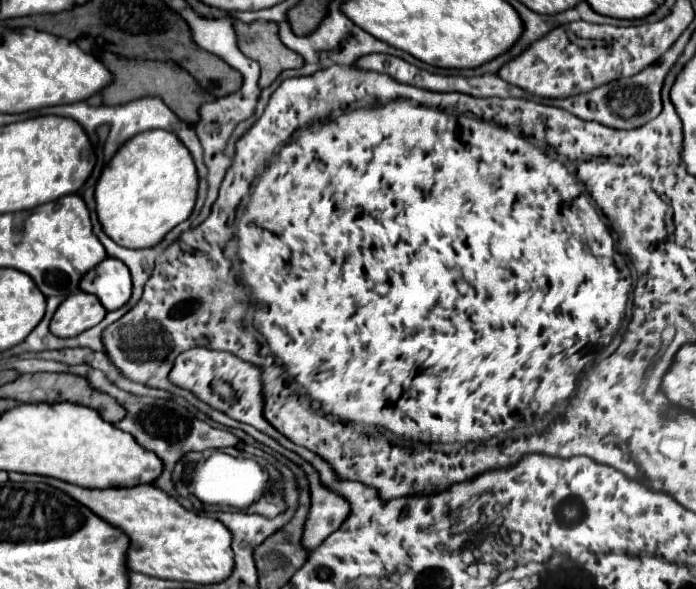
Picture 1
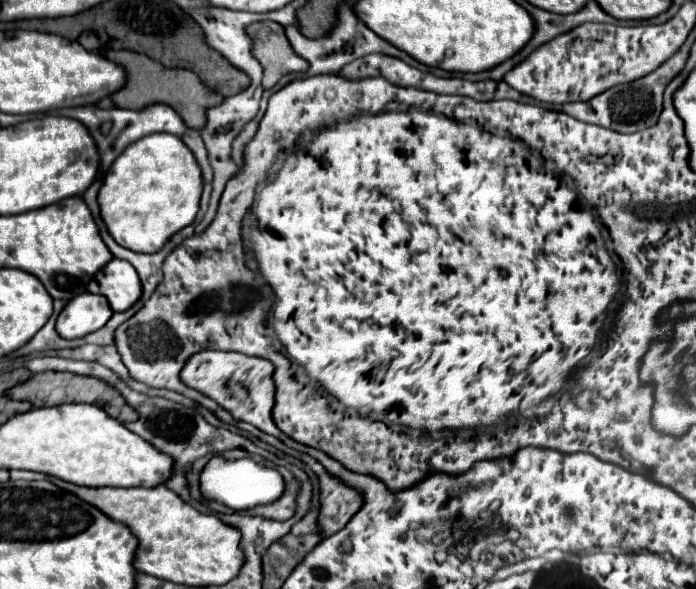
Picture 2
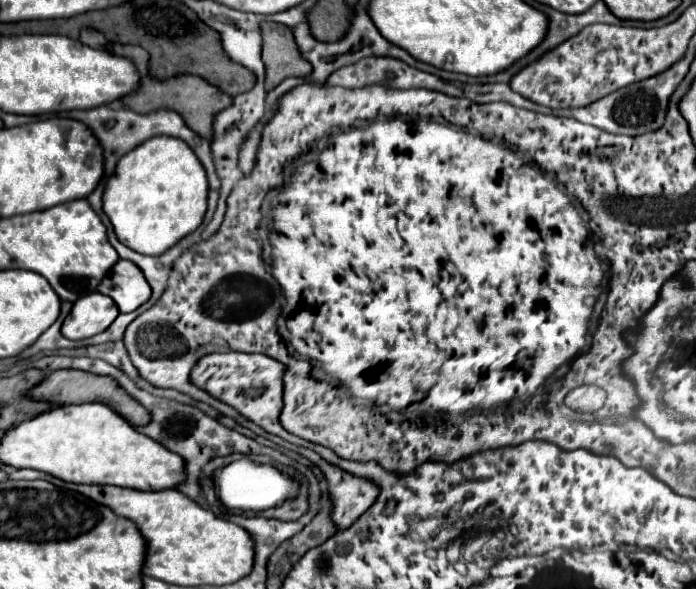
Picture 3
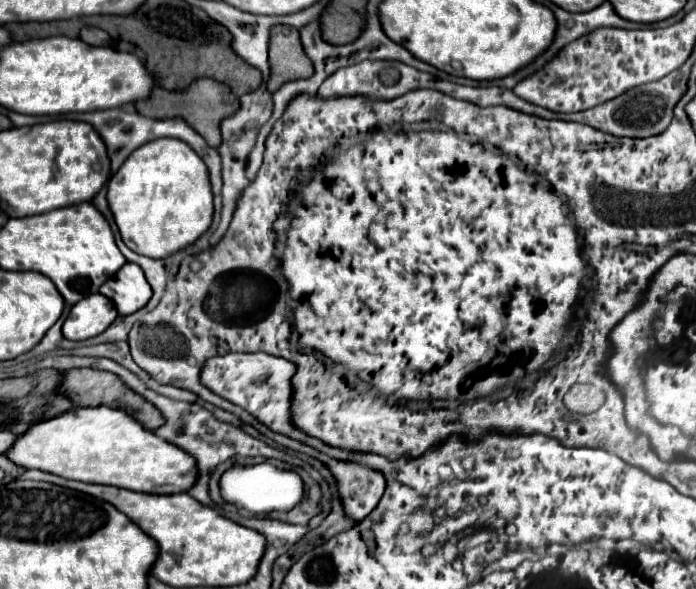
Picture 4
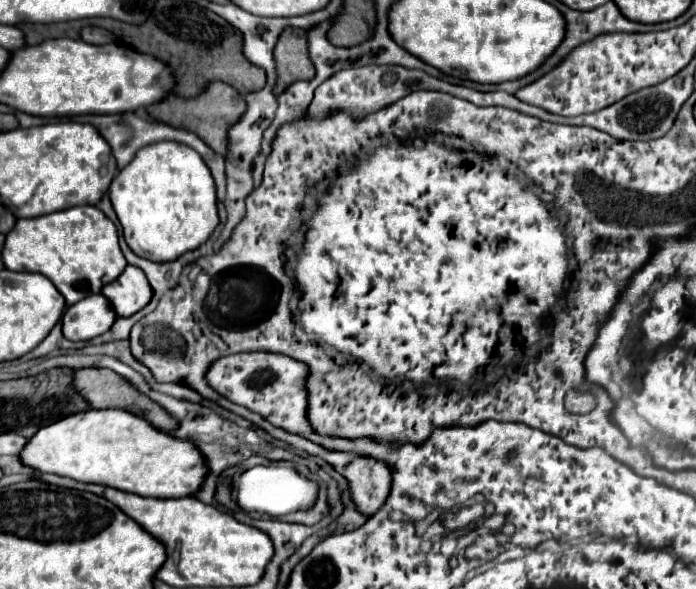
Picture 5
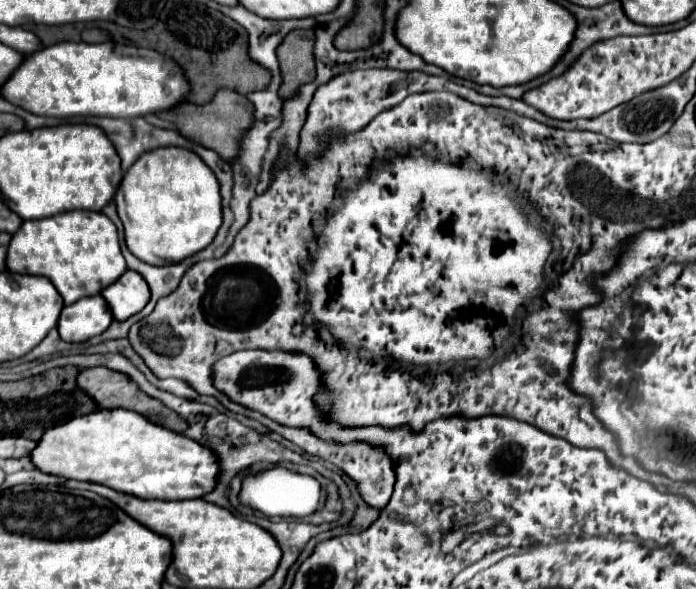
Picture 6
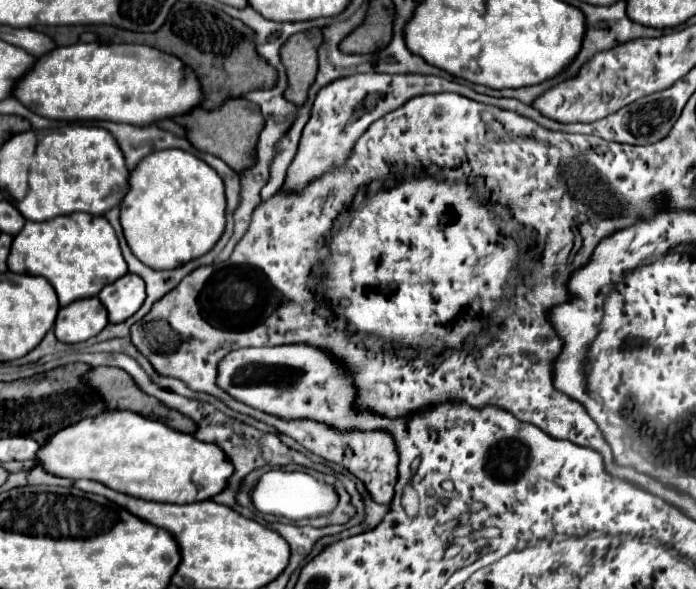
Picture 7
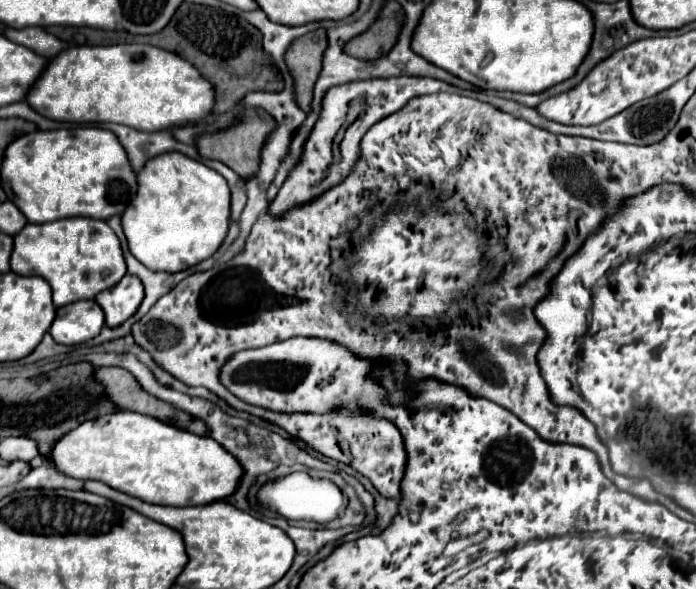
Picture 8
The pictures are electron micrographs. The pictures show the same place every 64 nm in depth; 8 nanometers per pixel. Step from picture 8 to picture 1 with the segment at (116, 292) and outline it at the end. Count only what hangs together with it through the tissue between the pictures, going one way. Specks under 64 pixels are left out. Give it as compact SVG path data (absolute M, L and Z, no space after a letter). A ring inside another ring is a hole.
M106 258L82 278L80 288L96 294L108 310L118 310L128 304L132 296L132 274L120 260Z

